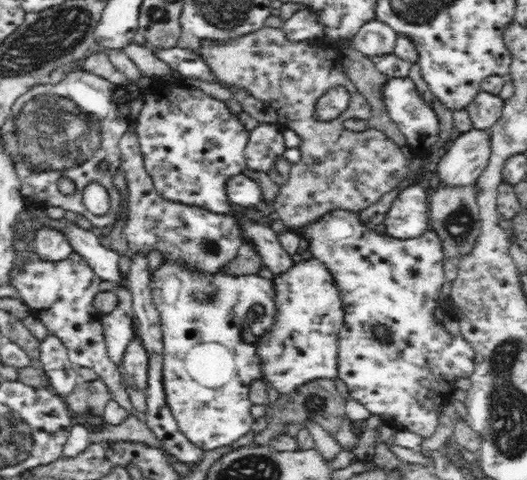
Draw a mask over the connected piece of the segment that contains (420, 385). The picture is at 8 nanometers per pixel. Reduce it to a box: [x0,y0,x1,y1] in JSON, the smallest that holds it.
[297,210,475,439]

